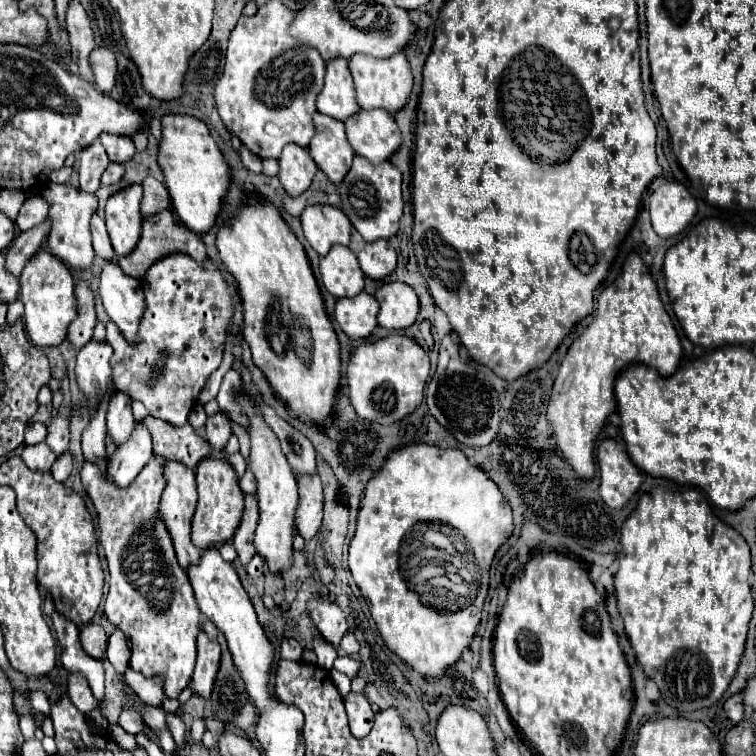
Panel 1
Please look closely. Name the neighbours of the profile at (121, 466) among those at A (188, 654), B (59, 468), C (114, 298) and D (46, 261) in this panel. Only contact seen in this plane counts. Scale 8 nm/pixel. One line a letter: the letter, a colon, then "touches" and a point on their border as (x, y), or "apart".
A: touches (133, 480)
B: apart
C: apart
D: apart

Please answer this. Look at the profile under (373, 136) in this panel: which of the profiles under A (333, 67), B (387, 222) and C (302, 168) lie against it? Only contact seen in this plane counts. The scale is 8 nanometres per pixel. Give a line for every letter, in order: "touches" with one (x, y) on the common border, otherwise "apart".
A: touches (351, 115)
B: touches (369, 160)
C: apart

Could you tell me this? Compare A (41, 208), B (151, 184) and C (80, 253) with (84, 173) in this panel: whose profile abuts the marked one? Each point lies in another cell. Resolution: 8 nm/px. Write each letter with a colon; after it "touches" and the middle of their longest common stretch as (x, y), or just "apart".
A: apart
B: apart
C: touches (85, 191)

